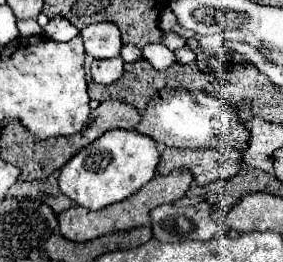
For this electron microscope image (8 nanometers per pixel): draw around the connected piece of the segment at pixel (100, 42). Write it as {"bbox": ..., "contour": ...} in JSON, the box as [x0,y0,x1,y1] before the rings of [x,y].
{"bbox":[79,23,123,59],"contour":[[[95,23],[91,27],[85,27],[79,35],[85,43],[87,55],[95,59],[117,57],[123,47],[119,39],[119,29],[113,23]]]}

